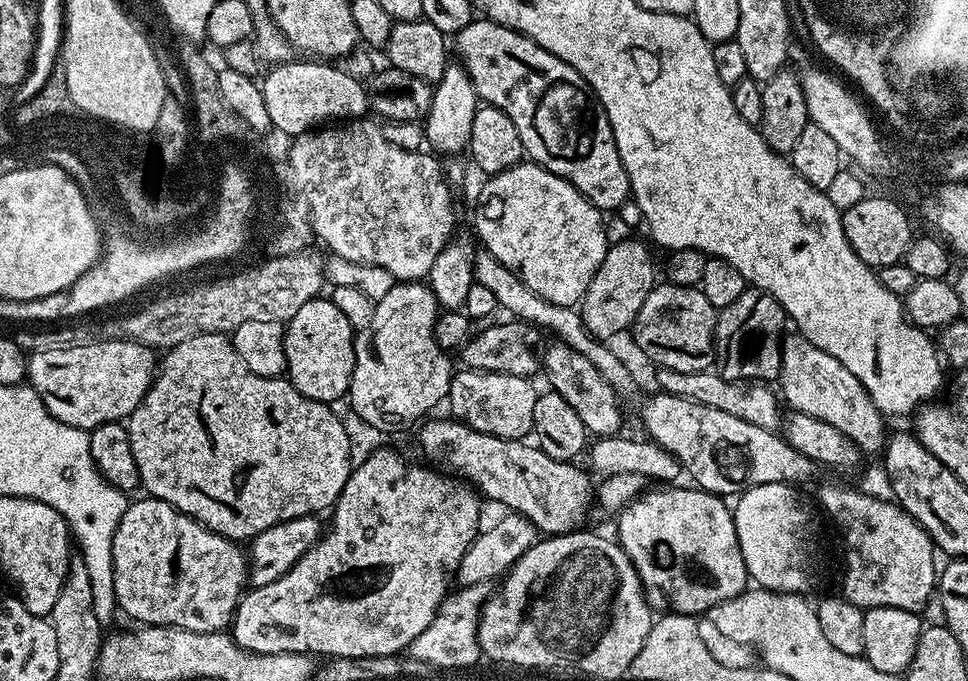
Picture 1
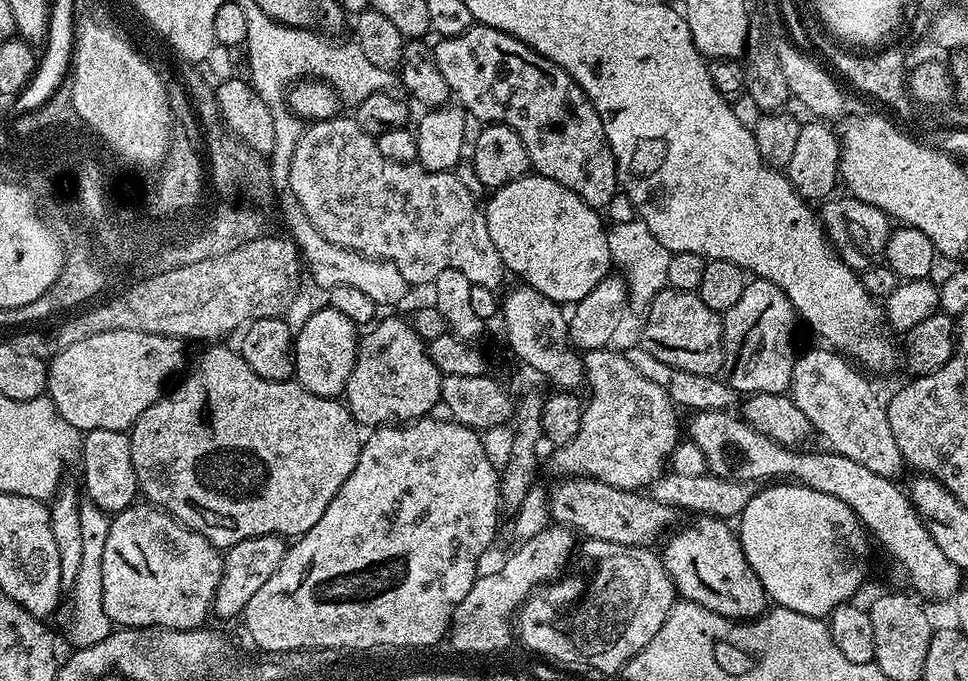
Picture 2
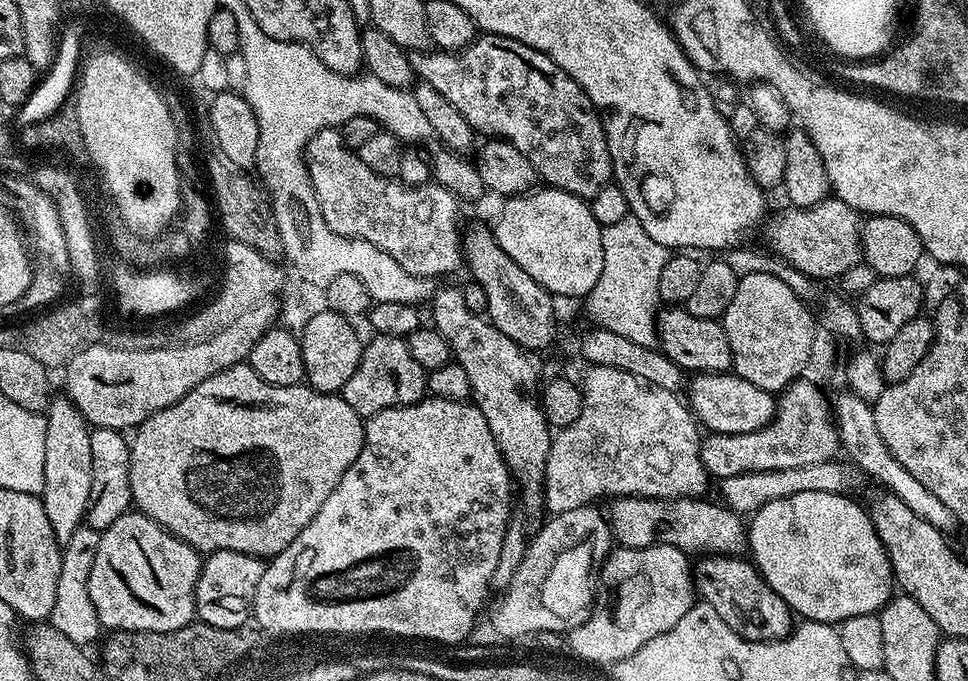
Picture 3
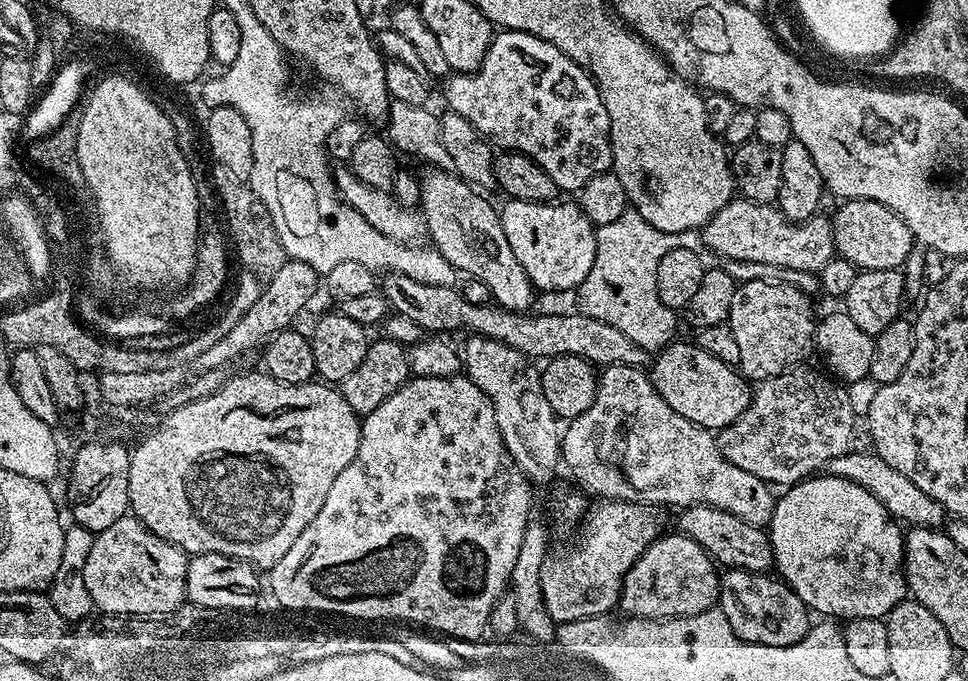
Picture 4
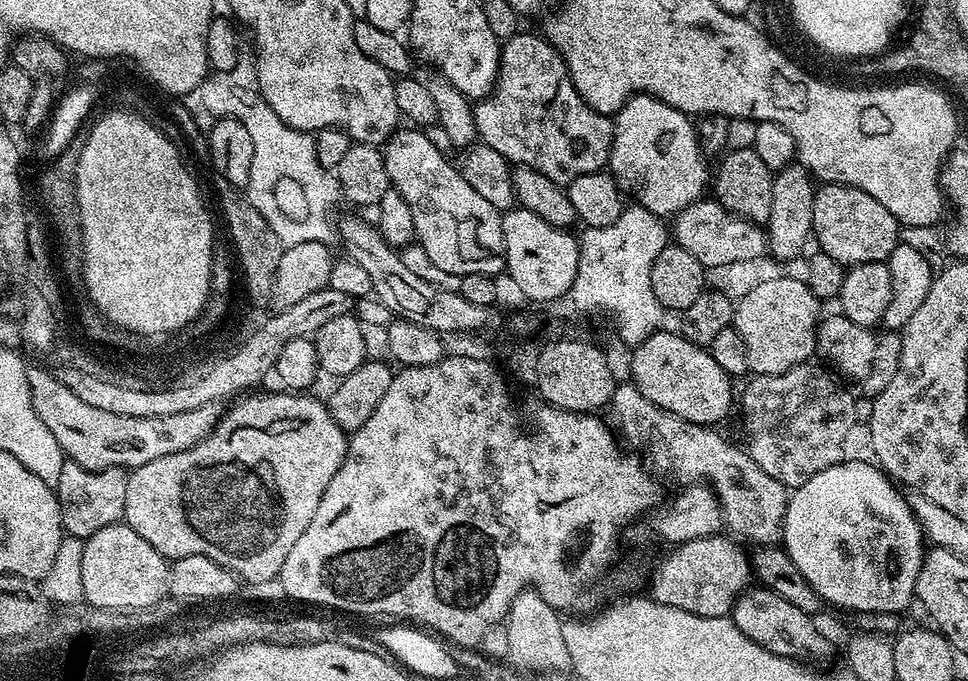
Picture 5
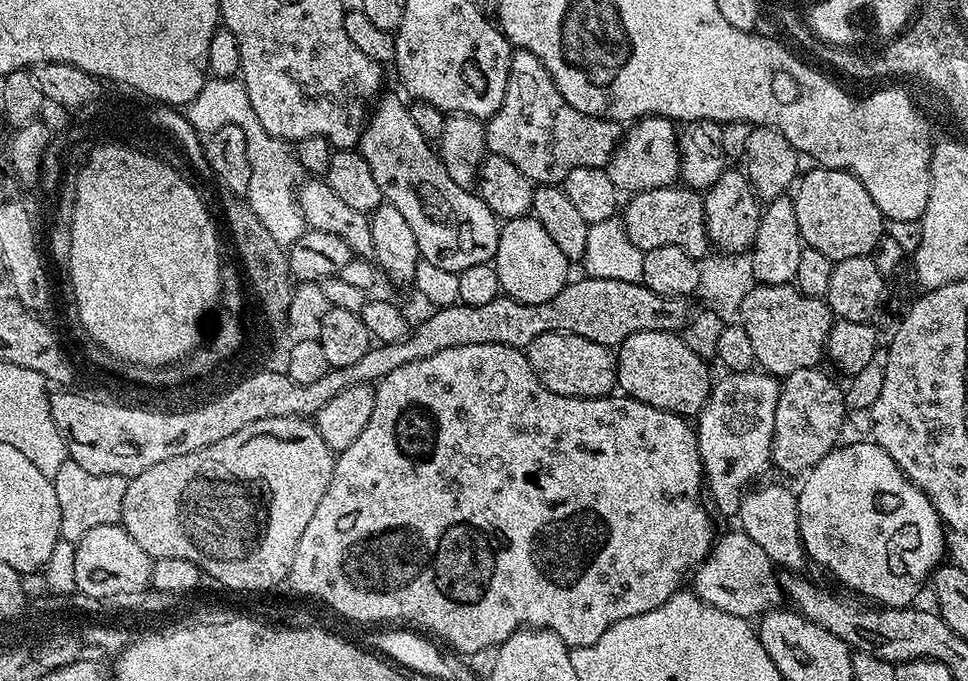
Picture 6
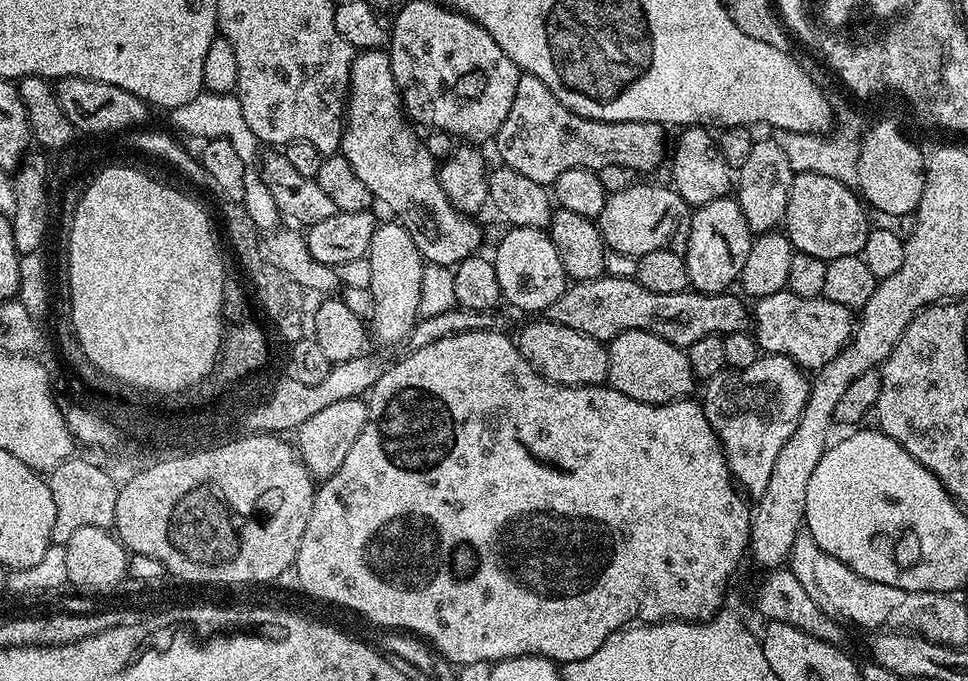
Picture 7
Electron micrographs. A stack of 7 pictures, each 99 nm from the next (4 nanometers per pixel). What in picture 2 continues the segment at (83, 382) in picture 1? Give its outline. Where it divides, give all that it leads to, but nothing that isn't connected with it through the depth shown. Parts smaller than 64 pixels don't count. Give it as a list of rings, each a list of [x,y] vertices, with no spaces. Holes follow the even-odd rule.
[[[106,330],[102,334],[90,334],[90,338],[82,338],[82,342],[74,342],[74,346],[66,346],[66,350],[62,350],[57,356],[47,361],[46,395],[54,402],[54,406],[58,410],[58,414],[64,419],[64,423],[74,426],[82,434],[90,430],[128,432],[135,424],[136,419],[150,406],[154,406],[154,402],[158,402],[161,396],[165,395],[166,389],[169,387],[168,379],[184,364],[184,348],[186,348],[185,341],[162,334],[146,334],[142,330]]]

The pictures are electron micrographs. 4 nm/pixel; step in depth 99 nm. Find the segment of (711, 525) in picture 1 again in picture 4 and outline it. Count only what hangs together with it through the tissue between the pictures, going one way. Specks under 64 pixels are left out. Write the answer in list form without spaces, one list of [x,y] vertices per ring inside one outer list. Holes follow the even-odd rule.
[[[734,568],[723,573],[718,607],[726,614],[737,640],[762,646],[790,646],[806,638],[810,627],[810,609],[795,590],[783,580],[763,572]]]

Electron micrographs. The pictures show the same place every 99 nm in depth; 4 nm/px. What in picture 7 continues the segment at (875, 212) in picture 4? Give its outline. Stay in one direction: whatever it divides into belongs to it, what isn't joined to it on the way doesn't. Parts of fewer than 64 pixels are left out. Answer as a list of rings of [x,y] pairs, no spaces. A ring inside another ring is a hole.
[[[797,172],[793,175],[782,228],[795,251],[826,262],[861,255],[870,229],[870,216],[864,213],[865,201],[852,191],[849,185],[838,182],[838,178],[826,178],[826,174]]]

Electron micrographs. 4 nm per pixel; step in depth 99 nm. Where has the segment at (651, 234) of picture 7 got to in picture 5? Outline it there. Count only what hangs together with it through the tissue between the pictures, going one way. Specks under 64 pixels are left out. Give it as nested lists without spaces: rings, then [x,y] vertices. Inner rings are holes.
[[[697,198],[693,204],[687,204],[676,212],[674,219],[676,221],[673,222],[672,228],[670,227],[670,232],[675,244],[682,250],[690,250],[690,254],[698,258],[705,270],[765,255],[765,229],[729,212],[715,198]]]

